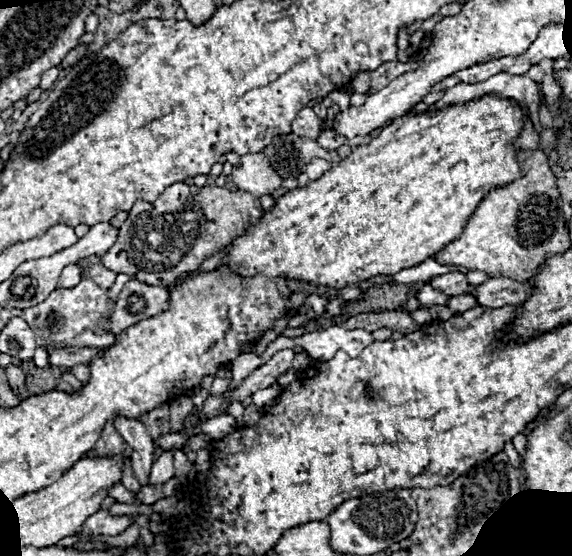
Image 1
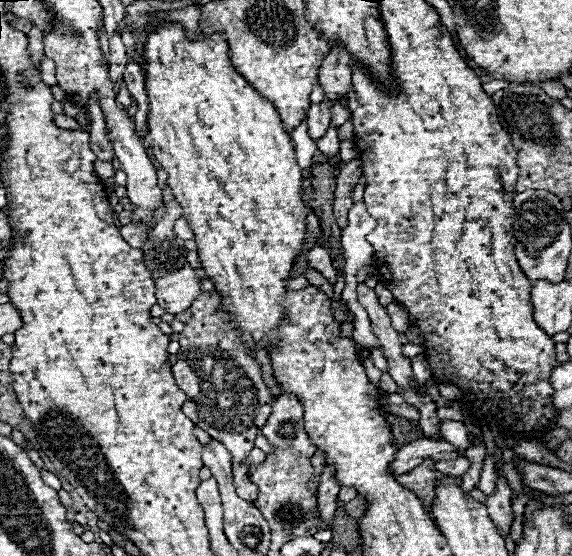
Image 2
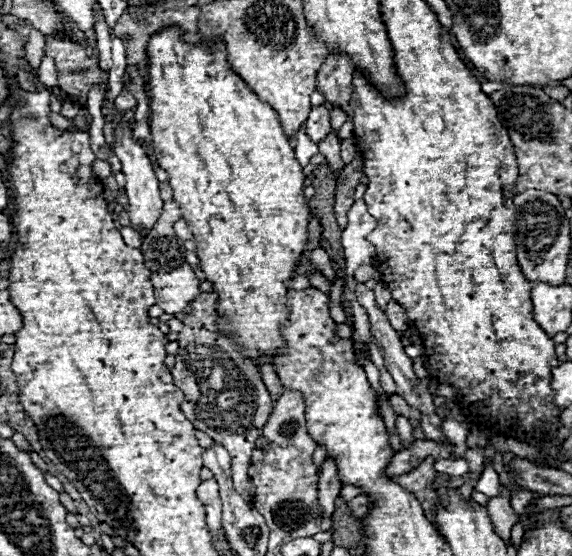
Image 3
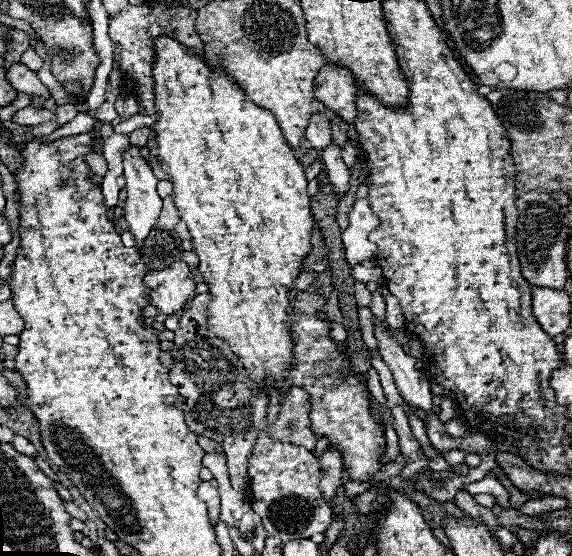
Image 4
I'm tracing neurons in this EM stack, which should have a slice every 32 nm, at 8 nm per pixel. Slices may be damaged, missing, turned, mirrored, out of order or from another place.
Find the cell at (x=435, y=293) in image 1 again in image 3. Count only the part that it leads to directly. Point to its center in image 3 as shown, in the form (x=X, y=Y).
(x=330, y=148)

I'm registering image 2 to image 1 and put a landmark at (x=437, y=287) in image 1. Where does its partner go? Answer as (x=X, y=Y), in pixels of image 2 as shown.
(x=320, y=131)

